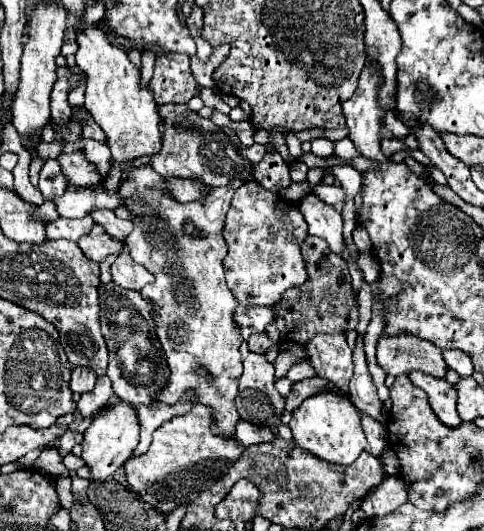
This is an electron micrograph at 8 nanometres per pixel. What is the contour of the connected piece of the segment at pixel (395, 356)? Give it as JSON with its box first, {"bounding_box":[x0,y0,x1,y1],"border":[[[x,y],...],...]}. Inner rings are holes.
{"bounding_box":[378,334,448,380],"border":[[[402,334],[402,338],[380,338],[378,364],[386,374],[392,376],[402,376],[418,370],[444,380],[448,372],[442,352],[434,350],[430,342],[422,342],[422,338],[410,338],[410,334]]]}

